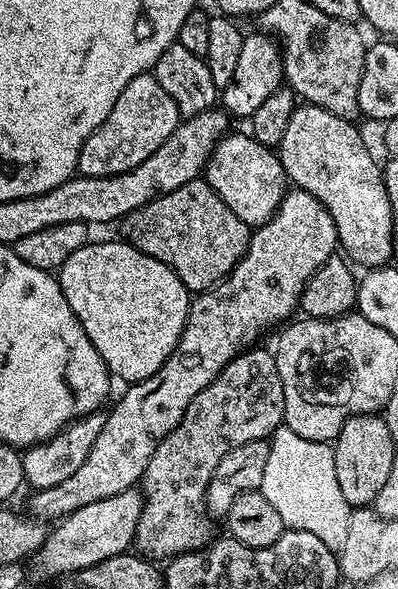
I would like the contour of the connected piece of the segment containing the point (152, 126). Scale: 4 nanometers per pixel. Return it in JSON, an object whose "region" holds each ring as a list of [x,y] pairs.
{"region":[[[151,72],[138,75],[126,83],[122,95],[118,95],[118,103],[110,107],[110,115],[102,119],[102,123],[82,143],[82,151],[76,164],[79,176],[109,177],[122,175],[122,171],[130,171],[143,163],[170,139],[170,131],[180,126],[182,118],[174,99],[166,95],[162,83]]]}

